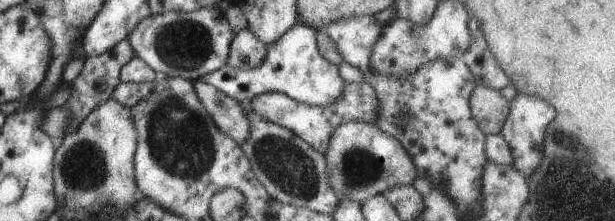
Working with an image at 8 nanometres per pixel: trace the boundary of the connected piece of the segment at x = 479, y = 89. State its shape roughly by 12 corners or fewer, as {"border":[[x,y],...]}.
{"border":[[477,85],[469,97],[473,118],[485,136],[500,134],[509,102]]}

